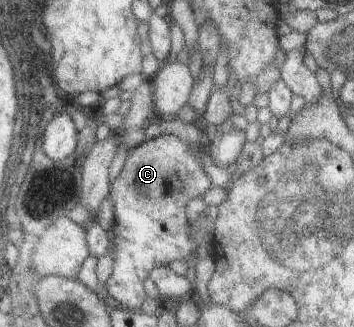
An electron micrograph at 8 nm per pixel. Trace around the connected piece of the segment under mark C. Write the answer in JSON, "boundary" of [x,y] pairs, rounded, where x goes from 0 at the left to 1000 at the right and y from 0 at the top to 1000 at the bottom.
{"boundary":[[[455,410],[441,425],[407,431],[362,456],[347,511],[333,538],[308,560],[305,599],[316,612],[316,694],[308,722],[322,737],[319,817],[297,862],[305,902],[331,920],[345,942],[390,948],[415,908],[404,890],[407,853],[438,813],[472,813],[489,795],[520,798],[551,792],[554,749],[537,737],[537,685],[523,664],[520,639],[531,615],[565,606],[599,572],[571,514],[571,486],[582,474],[576,453],[542,462],[520,425],[492,413]]]}

